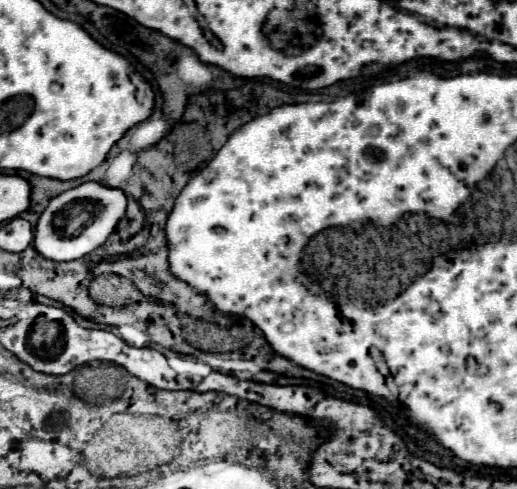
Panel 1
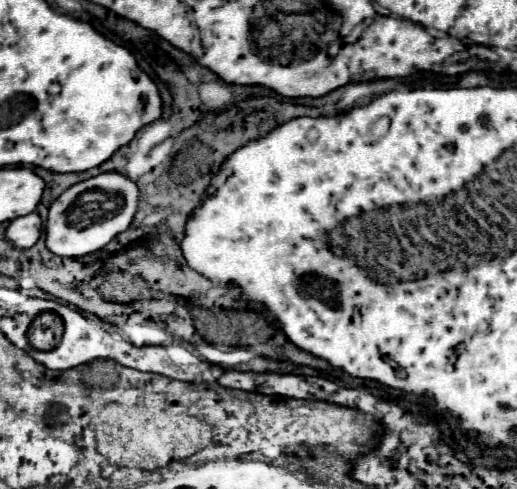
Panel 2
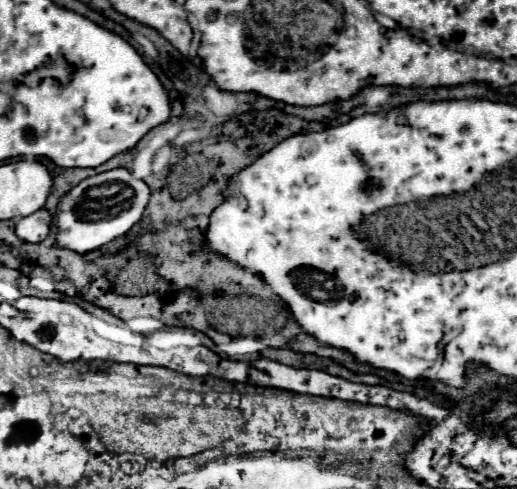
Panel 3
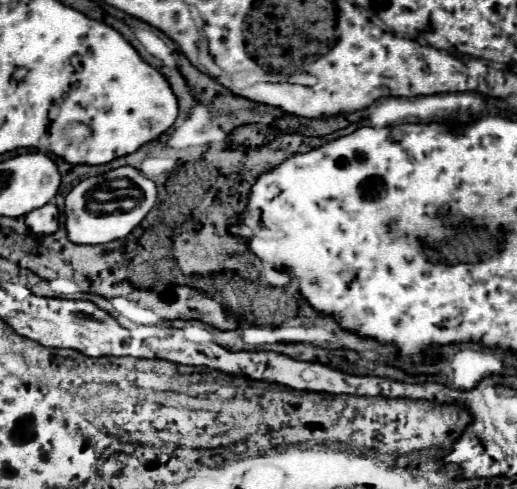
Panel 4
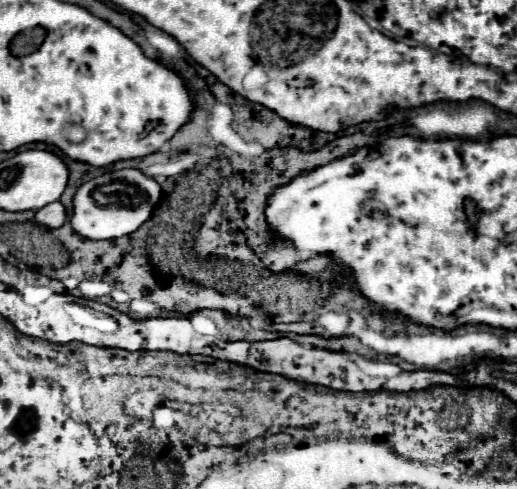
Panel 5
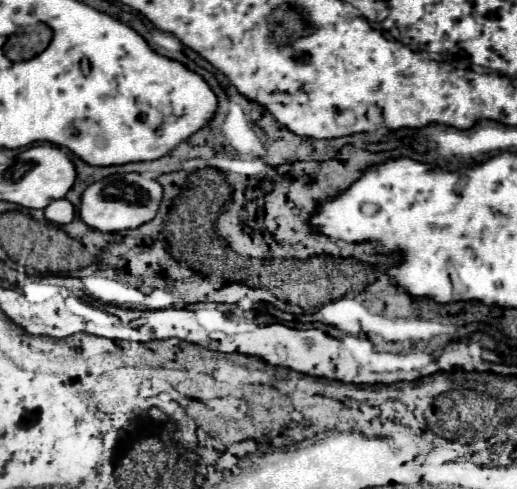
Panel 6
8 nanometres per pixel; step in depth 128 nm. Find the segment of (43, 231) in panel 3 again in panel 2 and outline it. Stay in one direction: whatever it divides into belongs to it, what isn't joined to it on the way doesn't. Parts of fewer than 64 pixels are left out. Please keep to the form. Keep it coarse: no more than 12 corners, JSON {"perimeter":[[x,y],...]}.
{"perimeter":[[38,212],[20,216],[6,228],[18,248],[32,248],[42,234]]}

